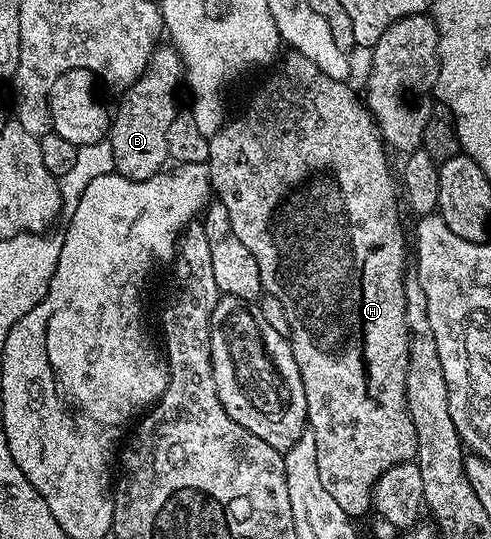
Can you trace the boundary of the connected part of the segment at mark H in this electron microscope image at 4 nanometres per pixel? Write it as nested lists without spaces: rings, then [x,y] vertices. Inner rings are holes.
[[[296,51],[284,54],[275,69],[275,76],[256,93],[255,100],[251,103],[252,111],[247,111],[236,119],[235,116],[228,118],[223,128],[210,136],[207,171],[211,174],[214,198],[223,203],[225,209],[229,209],[229,225],[233,225],[233,233],[237,233],[238,239],[245,244],[245,249],[253,253],[253,261],[257,261],[264,292],[281,299],[285,316],[289,319],[289,342],[297,361],[297,369],[301,373],[301,385],[305,389],[307,426],[313,433],[313,441],[317,441],[317,469],[321,472],[321,482],[347,515],[358,517],[372,510],[371,491],[381,473],[398,463],[412,462],[417,449],[417,433],[413,429],[405,397],[409,335],[405,321],[407,302],[403,292],[403,266],[407,259],[409,263],[409,255],[408,252],[407,255],[403,252],[403,235],[399,232],[401,199],[397,194],[396,176],[395,179],[391,176],[391,167],[387,164],[389,151],[375,124],[375,116],[368,111],[366,102],[360,96],[359,99],[355,96],[354,89],[347,87],[351,85],[344,81],[333,81],[333,77],[321,73],[321,69],[317,69],[317,65],[309,61],[309,57]]]

